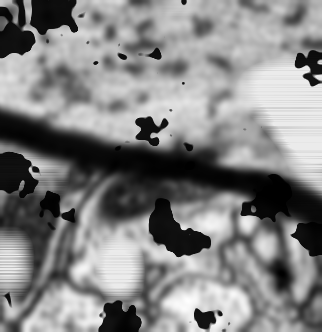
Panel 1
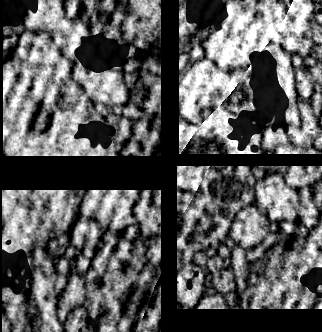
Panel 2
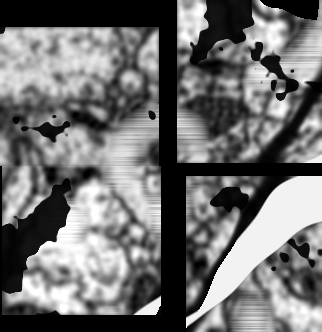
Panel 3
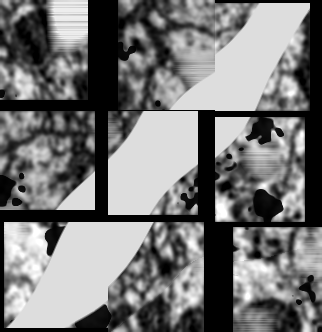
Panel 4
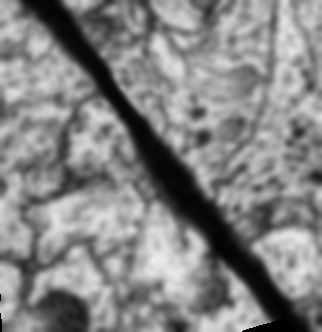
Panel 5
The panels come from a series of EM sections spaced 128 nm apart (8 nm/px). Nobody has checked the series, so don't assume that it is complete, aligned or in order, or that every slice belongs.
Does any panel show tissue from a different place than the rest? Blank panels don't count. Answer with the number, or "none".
1

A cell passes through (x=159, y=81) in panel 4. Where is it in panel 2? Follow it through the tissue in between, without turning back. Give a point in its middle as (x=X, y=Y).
(x=250, y=229)

